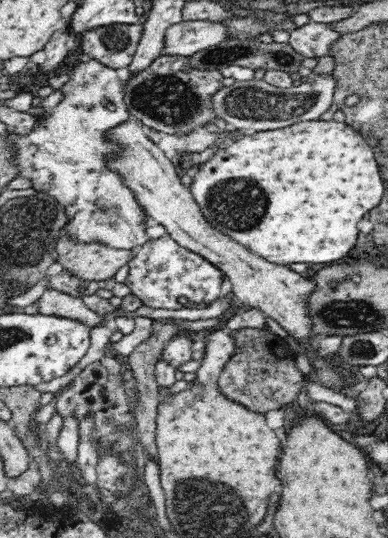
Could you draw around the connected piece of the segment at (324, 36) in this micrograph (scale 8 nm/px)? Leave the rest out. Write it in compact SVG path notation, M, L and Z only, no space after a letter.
M309 22L290 31L288 44L304 57L329 56L329 47L341 37L331 24Z

